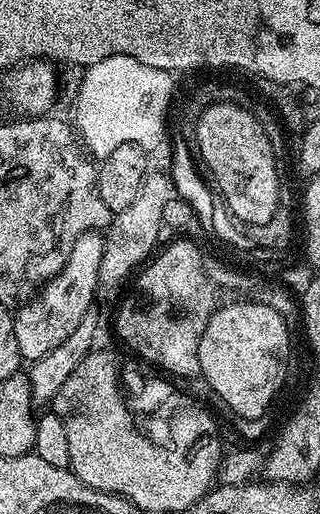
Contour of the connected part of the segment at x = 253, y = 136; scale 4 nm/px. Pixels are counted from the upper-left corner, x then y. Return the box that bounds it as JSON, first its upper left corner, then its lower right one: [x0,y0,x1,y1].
[195,102,281,226]

